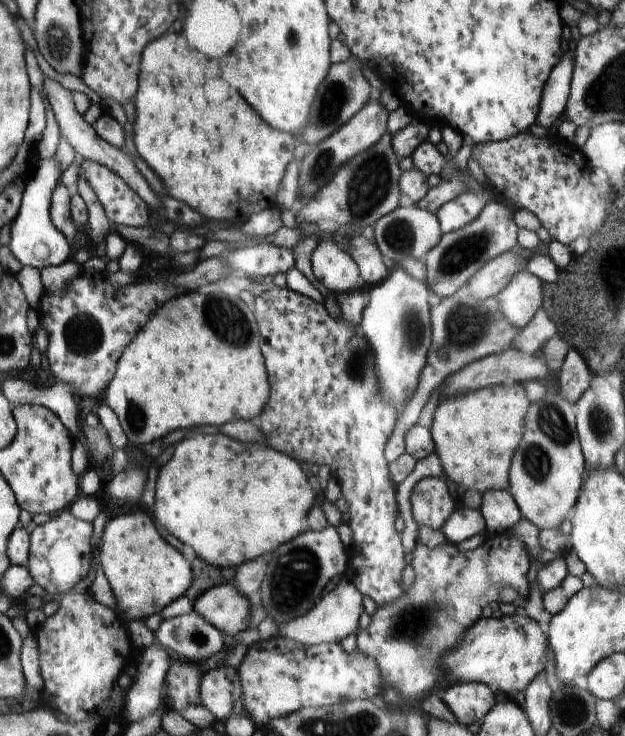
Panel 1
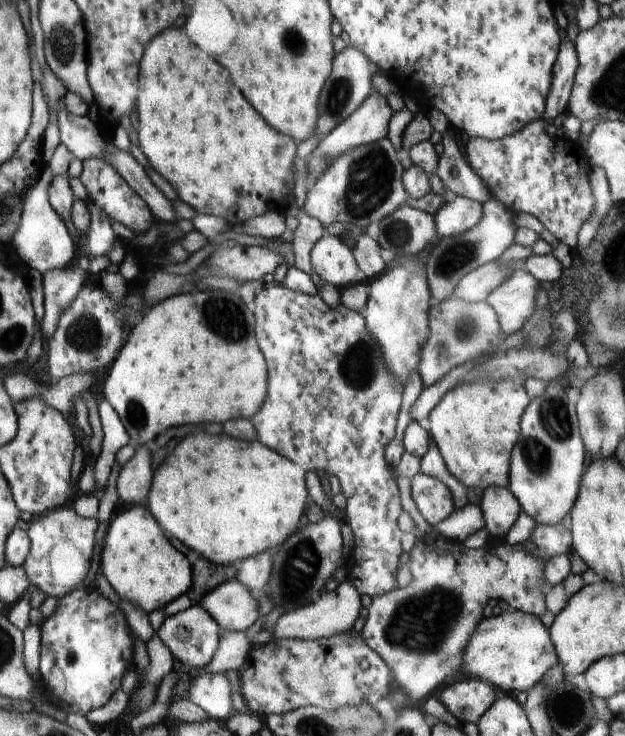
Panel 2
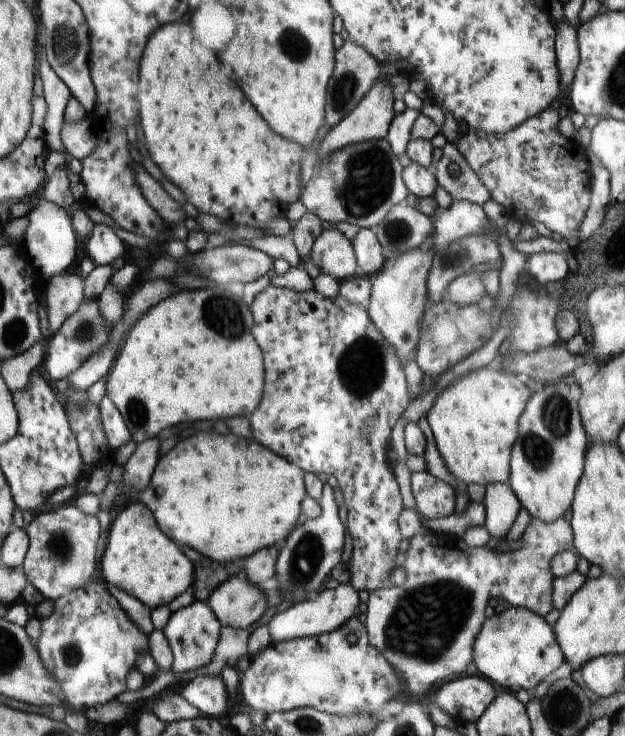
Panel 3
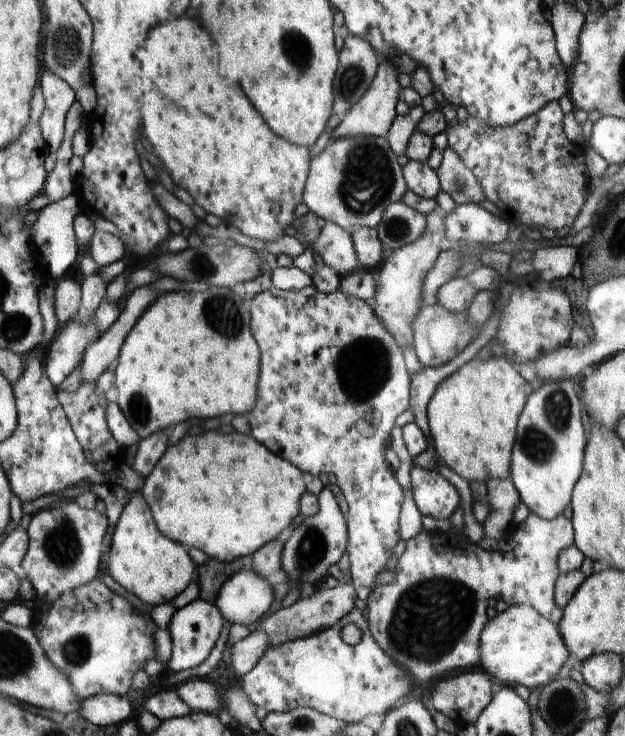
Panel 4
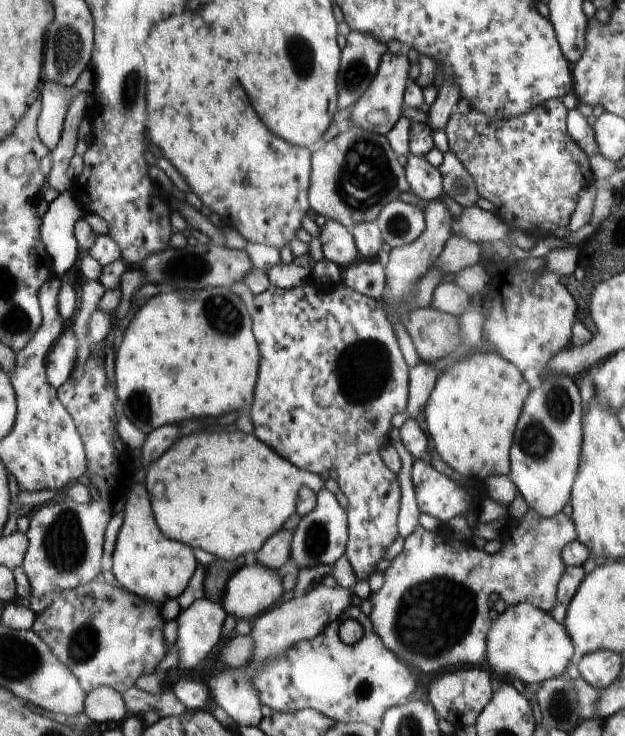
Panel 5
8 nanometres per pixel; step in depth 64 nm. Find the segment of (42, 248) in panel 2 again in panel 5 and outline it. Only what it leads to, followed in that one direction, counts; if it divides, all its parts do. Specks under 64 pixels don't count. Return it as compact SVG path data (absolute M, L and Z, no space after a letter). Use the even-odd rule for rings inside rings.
M66 194L56 202L50 203L41 217L40 240L52 259L53 275L58 278L66 274L78 258L74 224L84 216L82 207L71 198L71 195Z

